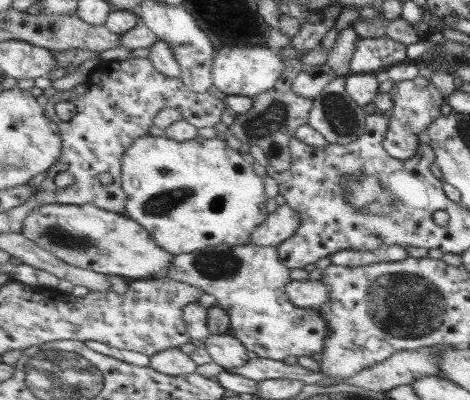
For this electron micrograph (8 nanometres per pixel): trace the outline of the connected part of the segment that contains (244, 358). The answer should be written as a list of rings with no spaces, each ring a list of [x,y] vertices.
[[[212,334],[207,340],[207,351],[225,368],[244,367],[251,362],[250,350],[236,335]]]

